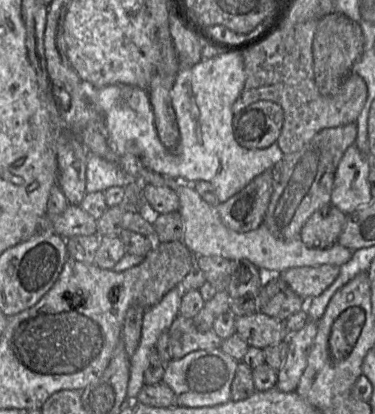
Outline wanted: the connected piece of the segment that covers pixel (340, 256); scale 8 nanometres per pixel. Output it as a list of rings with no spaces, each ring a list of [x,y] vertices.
[[[147,168],[141,169],[140,178],[136,179],[140,179],[143,184],[169,187],[176,192],[180,203],[178,212],[184,224],[182,242],[195,256],[220,256],[228,260],[246,259],[258,268],[278,273],[294,267],[315,267],[324,264],[340,267],[352,257],[353,251],[339,243],[325,249],[317,249],[307,247],[300,238],[291,240],[277,238],[264,223],[255,230],[237,233],[224,225],[216,207],[205,202],[192,184],[175,180]]]

